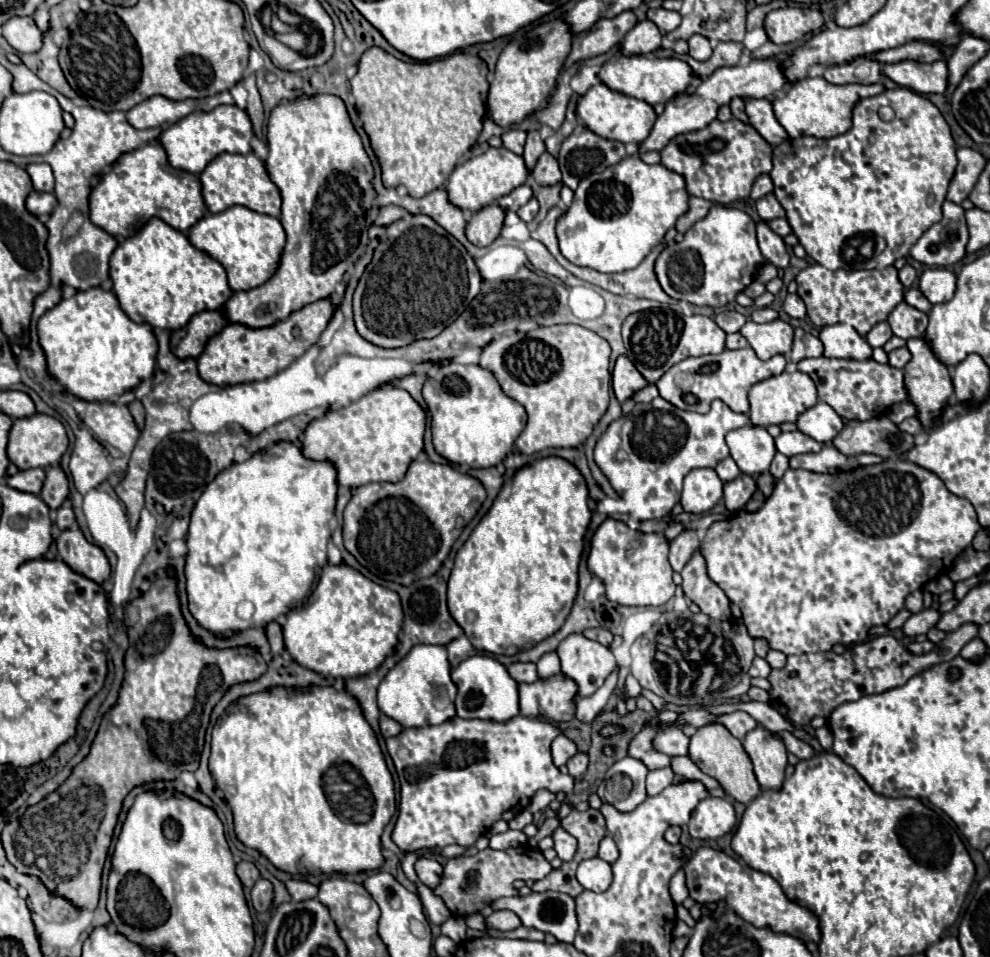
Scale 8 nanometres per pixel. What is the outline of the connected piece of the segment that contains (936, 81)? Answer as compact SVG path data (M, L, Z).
M902 60L894 64L884 64L882 72L892 82L910 88L918 94L944 94L948 86L948 68L944 60L932 64Z

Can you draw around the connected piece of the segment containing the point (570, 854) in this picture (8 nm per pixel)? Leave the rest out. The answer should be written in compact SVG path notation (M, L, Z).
M558 828L558 830L552 834L552 838L554 838L554 850L558 852L558 858L560 858L562 862L570 862L570 860L574 858L576 848L578 848L576 838L570 836L568 832L564 832L562 828Z

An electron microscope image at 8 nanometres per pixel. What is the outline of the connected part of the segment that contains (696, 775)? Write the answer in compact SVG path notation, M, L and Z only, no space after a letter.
M672 756L670 758L670 768L682 776L682 778L688 778L688 780L700 780L704 782L708 788L720 788L718 780L714 780L712 776L706 776L704 772L700 772L700 768L688 758L688 756Z

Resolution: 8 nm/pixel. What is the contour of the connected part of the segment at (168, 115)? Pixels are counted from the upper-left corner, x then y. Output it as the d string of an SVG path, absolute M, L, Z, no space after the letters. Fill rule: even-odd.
M220 92L216 96L196 98L196 100L188 98L182 102L174 102L164 96L152 96L152 98L136 104L134 108L130 108L126 112L126 122L138 130L162 128L162 126L168 126L170 122L176 122L176 120L192 114L194 110L208 112L220 104L234 104L230 92Z

